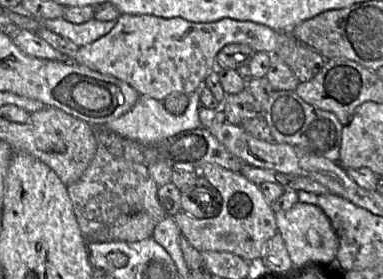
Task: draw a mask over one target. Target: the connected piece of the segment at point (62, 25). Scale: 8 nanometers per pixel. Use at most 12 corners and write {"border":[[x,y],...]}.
{"border":[[63,18],[37,20],[79,47],[106,35],[116,20],[81,24]]}

